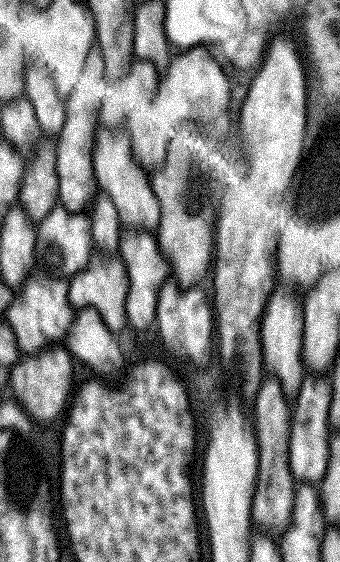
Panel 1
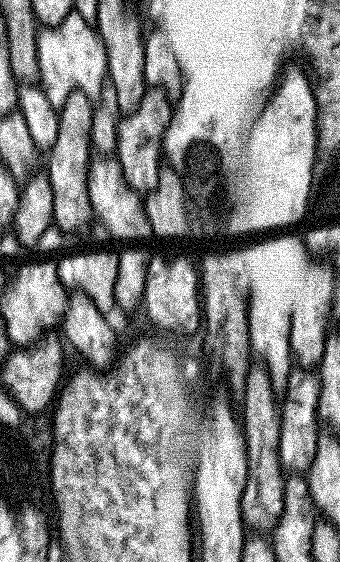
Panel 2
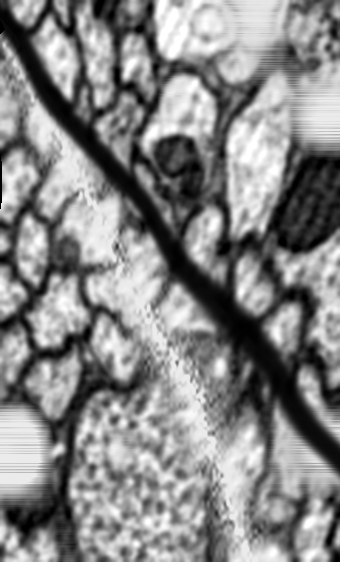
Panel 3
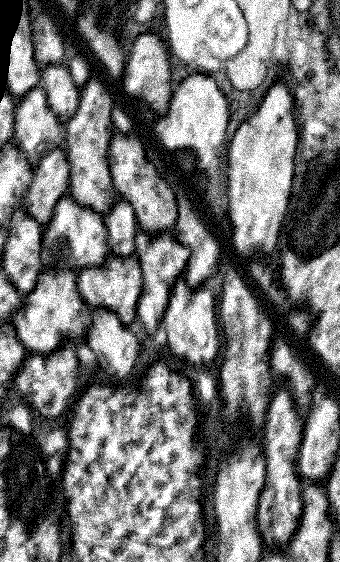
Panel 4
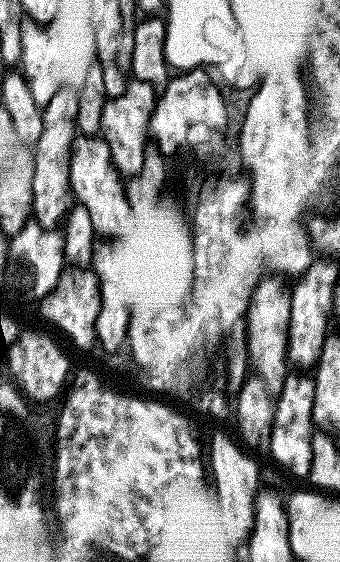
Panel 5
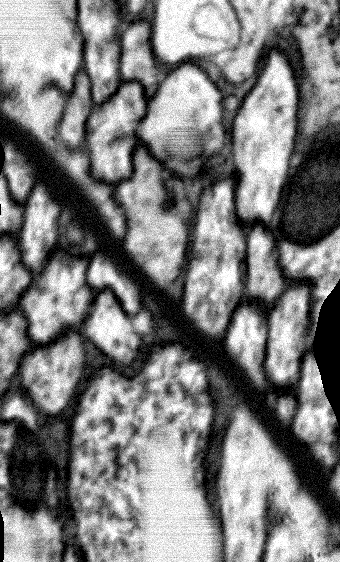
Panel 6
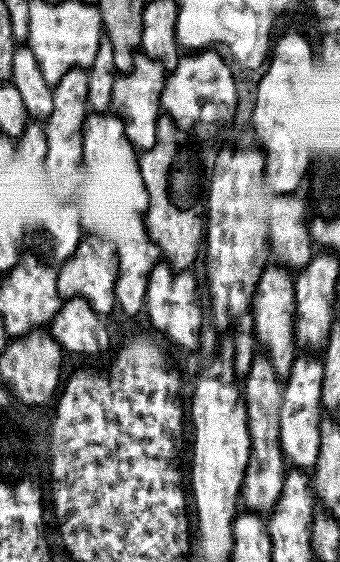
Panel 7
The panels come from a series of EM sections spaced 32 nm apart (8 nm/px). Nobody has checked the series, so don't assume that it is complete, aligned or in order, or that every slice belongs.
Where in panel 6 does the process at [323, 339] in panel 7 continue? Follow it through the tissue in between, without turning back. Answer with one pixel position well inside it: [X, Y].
[288, 320]

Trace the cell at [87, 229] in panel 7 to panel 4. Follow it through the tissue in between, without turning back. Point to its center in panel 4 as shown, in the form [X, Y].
[122, 225]

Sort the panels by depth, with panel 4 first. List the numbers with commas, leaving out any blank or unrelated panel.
4, 3, 2, 6, 1, 5, 7

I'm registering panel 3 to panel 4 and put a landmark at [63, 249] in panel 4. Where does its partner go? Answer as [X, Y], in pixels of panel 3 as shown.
[71, 254]

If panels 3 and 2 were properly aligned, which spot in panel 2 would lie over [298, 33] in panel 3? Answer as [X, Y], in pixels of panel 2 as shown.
[313, 43]

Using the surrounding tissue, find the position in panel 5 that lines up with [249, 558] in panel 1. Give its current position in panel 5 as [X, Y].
[256, 525]

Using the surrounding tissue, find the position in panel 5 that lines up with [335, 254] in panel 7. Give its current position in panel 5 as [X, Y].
[336, 252]

